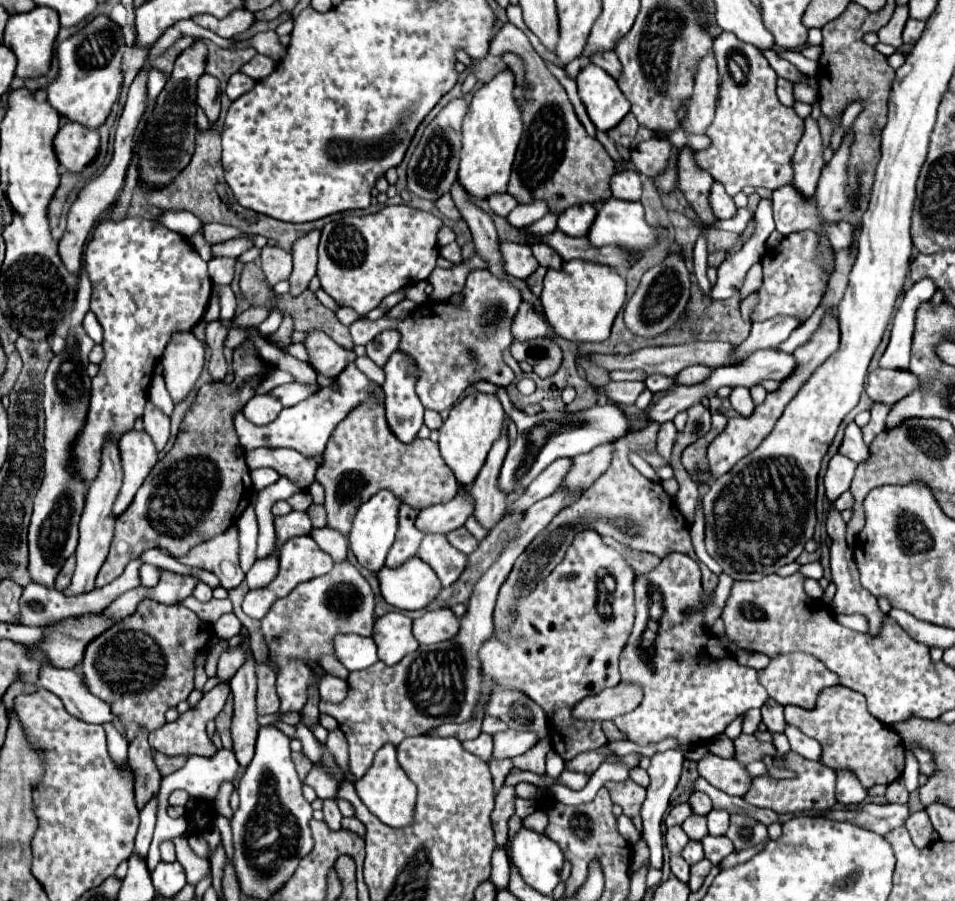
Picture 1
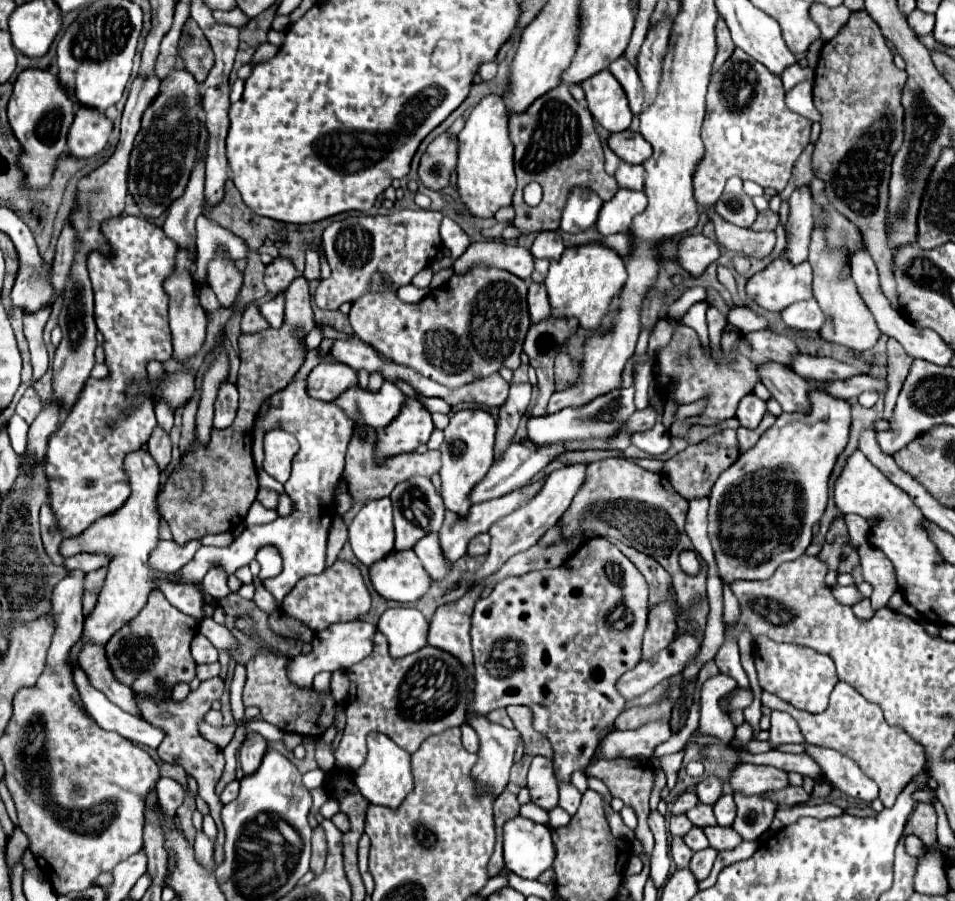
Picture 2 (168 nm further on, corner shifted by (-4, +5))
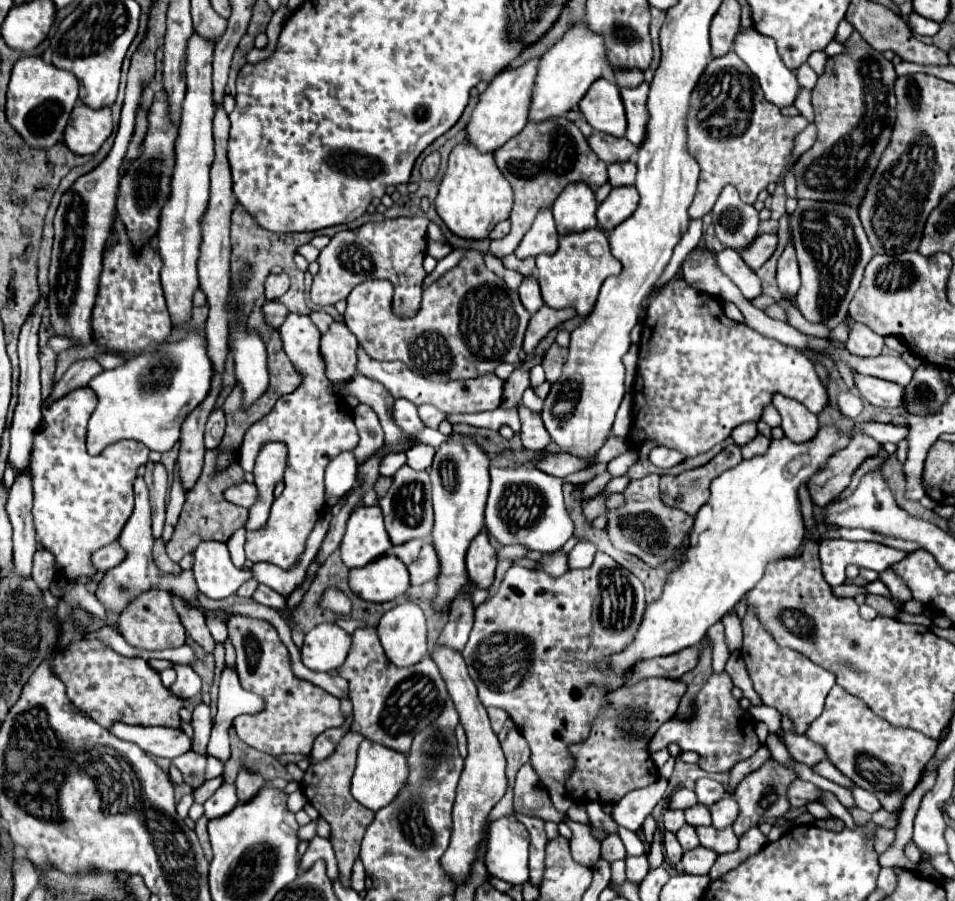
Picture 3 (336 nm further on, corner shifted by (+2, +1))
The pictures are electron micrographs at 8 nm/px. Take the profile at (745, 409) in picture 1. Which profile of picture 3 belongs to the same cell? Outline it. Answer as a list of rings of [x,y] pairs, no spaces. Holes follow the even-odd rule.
[[[743,422],[741,426],[737,426],[733,432],[731,432],[731,438],[735,440],[735,444],[743,444],[743,442],[749,442],[751,438],[755,438],[757,434],[757,424],[755,422]]]

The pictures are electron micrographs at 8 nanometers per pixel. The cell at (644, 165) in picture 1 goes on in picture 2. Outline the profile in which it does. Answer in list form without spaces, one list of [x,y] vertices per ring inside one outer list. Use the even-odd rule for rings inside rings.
[[[617,132],[607,138],[609,148],[627,164],[643,164],[653,152],[649,142],[639,132]]]

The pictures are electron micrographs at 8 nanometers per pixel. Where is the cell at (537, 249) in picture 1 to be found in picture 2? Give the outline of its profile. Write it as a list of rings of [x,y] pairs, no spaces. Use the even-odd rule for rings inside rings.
[[[551,230],[539,232],[533,240],[533,246],[529,248],[533,258],[549,258],[549,260],[561,258],[563,250],[565,250],[565,244],[563,244],[561,234],[551,232]]]

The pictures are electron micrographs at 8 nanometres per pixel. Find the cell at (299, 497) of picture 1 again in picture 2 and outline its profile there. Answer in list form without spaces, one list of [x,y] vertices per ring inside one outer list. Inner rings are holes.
[[[264,470],[258,471],[258,483],[259,487],[275,490],[278,493],[285,493],[283,484],[273,479]]]

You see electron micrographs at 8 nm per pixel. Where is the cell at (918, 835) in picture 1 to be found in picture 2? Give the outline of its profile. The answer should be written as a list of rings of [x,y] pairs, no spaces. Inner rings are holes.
[[[907,836],[907,838],[905,838],[905,848],[907,848],[909,854],[913,854],[913,856],[921,856],[921,854],[925,852],[925,846],[923,846],[923,842],[921,842],[917,836]]]

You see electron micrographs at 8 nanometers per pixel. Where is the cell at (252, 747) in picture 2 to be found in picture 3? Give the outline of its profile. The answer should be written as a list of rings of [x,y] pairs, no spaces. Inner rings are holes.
[[[241,768],[241,770],[239,770],[239,776],[237,776],[237,782],[235,782],[239,800],[251,798],[251,794],[259,792],[259,788],[261,788],[263,784],[265,784],[265,780],[263,780],[263,776],[261,776],[259,772],[253,772],[253,770],[249,770],[249,768]]]

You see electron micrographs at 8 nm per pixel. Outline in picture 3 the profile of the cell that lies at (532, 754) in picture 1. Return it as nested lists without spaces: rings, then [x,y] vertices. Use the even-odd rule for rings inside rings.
[[[531,762],[523,764],[521,770],[517,772],[515,812],[521,812],[525,816],[551,820],[555,824],[559,824],[565,818],[565,814],[555,810],[555,806],[553,806],[553,802],[549,798],[549,792],[539,782],[539,776],[535,774]]]

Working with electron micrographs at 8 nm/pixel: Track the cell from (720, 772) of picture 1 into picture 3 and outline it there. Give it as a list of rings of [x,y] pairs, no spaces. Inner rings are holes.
[[[795,778],[787,786],[787,800],[791,806],[805,806],[811,800],[819,800],[819,788],[813,786],[811,782],[805,782],[801,778]]]

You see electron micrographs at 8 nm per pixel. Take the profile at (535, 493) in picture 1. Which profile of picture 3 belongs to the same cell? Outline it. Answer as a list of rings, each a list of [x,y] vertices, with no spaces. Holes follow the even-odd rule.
[[[425,542],[419,558],[407,568],[409,568],[413,584],[423,584],[423,582],[437,578],[439,576],[439,556],[437,556],[433,542]]]

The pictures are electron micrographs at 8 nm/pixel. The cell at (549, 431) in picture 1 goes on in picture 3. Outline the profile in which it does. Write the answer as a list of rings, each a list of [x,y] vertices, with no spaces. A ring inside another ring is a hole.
[[[655,446],[649,454],[651,458],[651,464],[659,466],[659,468],[671,468],[675,464],[679,464],[685,456],[679,454],[677,450],[671,450],[671,448],[663,448],[663,446]]]

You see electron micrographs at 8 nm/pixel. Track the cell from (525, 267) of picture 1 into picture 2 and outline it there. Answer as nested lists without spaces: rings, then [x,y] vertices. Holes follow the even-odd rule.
[[[485,240],[485,242],[471,242],[471,246],[453,262],[455,274],[467,272],[467,268],[475,264],[487,264],[501,270],[507,270],[519,276],[525,282],[531,282],[533,272],[533,256],[527,248],[511,246],[499,240]]]

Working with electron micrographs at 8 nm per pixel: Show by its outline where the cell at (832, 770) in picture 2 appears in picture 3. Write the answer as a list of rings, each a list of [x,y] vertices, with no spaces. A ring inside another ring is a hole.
[[[853,786],[849,792],[853,794],[855,804],[857,804],[861,810],[865,810],[865,812],[875,812],[875,810],[881,808],[879,802],[877,802],[877,798],[871,796],[867,790],[863,790],[863,788],[859,788],[859,786]]]

